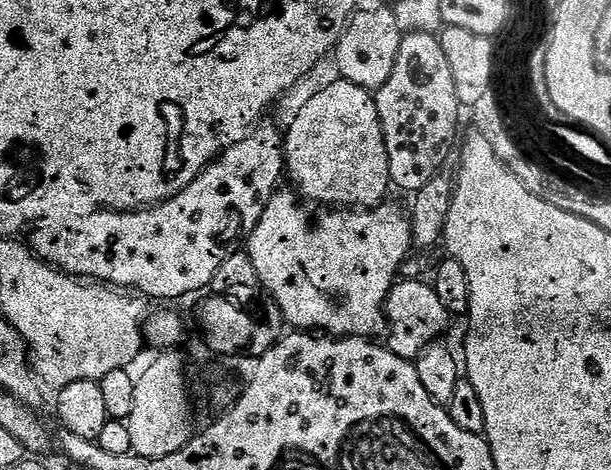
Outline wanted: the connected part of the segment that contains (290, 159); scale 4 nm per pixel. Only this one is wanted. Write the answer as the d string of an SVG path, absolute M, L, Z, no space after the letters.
M335 78L332 84L324 86L320 92L315 92L299 108L299 113L291 120L291 125L285 128L285 143L283 146L285 157L285 172L295 185L294 191L298 193L304 201L312 200L315 204L327 204L323 206L334 206L339 210L366 210L369 208L378 208L380 204L388 199L387 191L392 191L391 175L389 174L389 154L385 150L385 134L381 130L381 118L377 114L377 106L372 93L361 86L353 86L353 82L342 78Z

